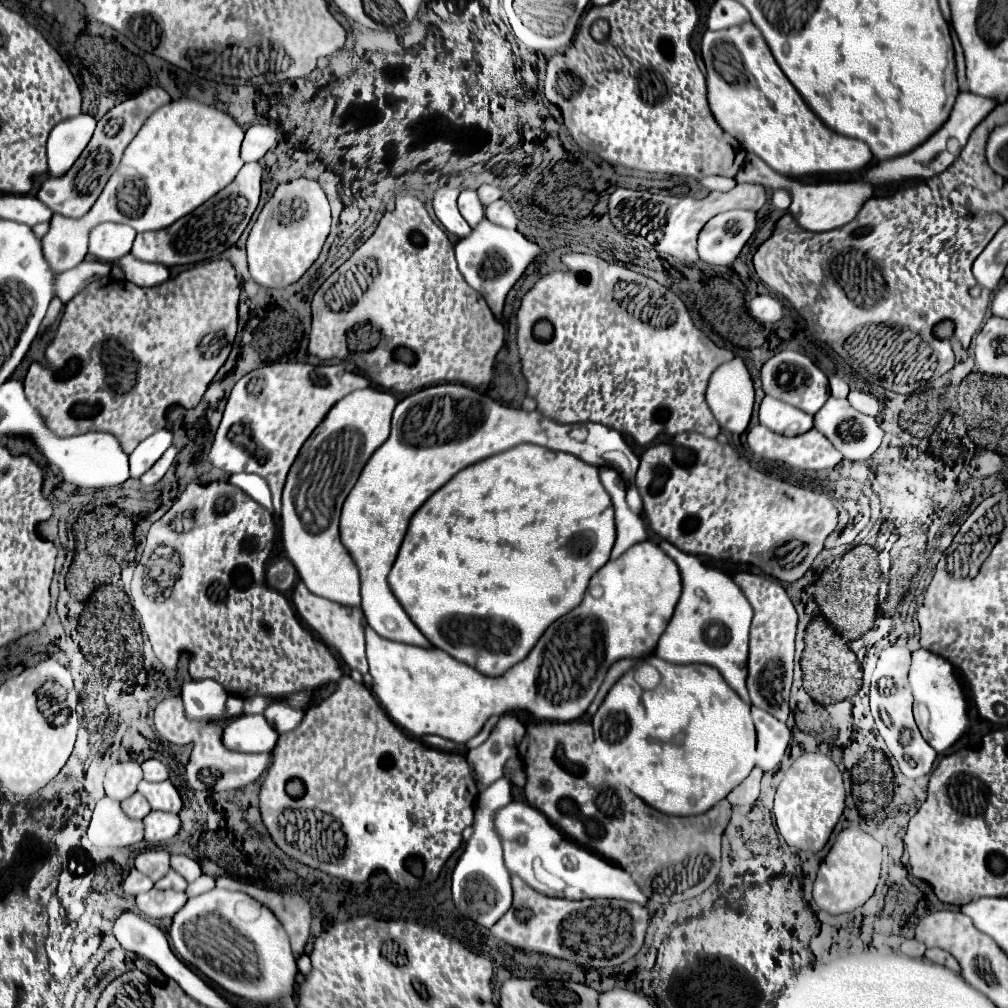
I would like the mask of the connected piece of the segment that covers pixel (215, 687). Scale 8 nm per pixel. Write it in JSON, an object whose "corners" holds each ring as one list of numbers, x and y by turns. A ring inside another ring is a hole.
{"corners":[[191,680,181,692,185,716,191,720,219,720,225,716,227,692,215,680]]}

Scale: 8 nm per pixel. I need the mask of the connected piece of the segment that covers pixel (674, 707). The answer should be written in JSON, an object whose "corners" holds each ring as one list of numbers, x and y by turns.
{"corners":[[657,656,645,662,656,669,661,682,655,690,643,690,635,680,637,666,623,674,593,716,593,748,609,772,651,808,673,816,703,814,739,786,755,766,755,728,749,706,711,666,677,666]]}

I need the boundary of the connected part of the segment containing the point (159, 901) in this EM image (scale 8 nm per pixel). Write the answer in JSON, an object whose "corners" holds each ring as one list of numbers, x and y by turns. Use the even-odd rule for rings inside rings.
{"corners":[[149,890,145,894,137,896,137,908,143,916,161,920,161,918,171,918,175,912,179,912,187,902,187,894,175,892,175,890]]}

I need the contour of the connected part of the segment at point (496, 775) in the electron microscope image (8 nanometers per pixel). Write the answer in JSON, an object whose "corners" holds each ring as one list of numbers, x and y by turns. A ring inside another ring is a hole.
{"corners":[[503,714,489,740,467,752,465,758,477,776,481,792,503,776,503,766,511,756,517,756,517,746,523,736,525,726,513,714]]}

